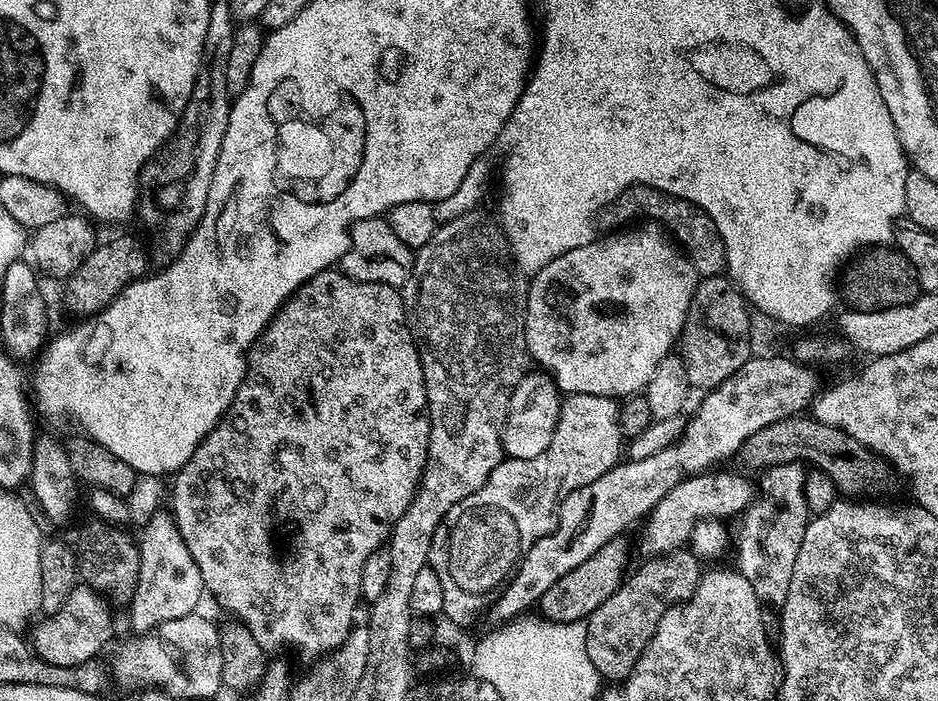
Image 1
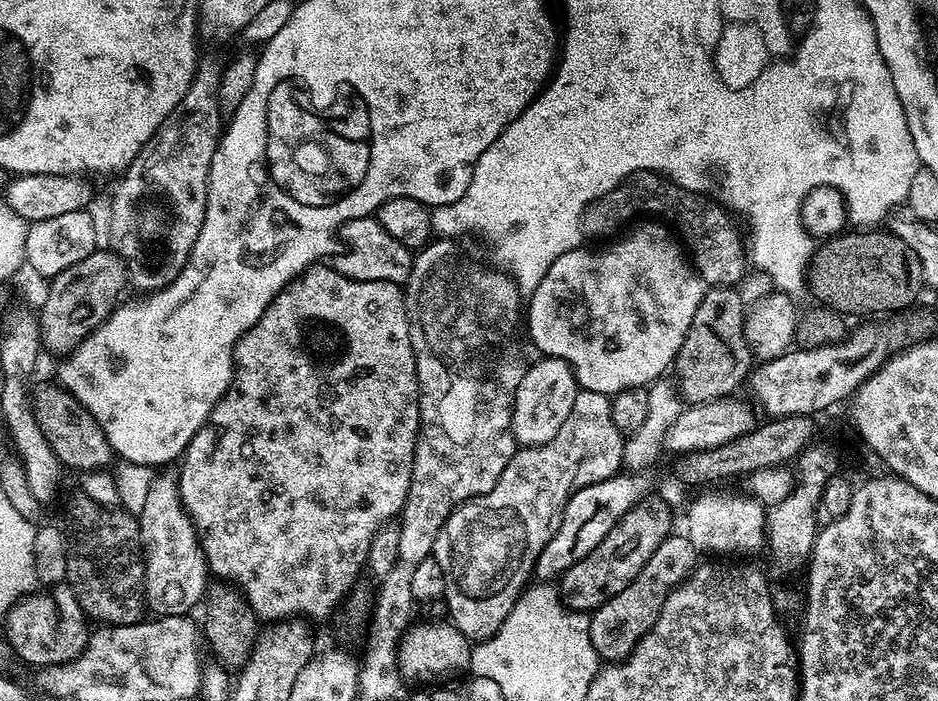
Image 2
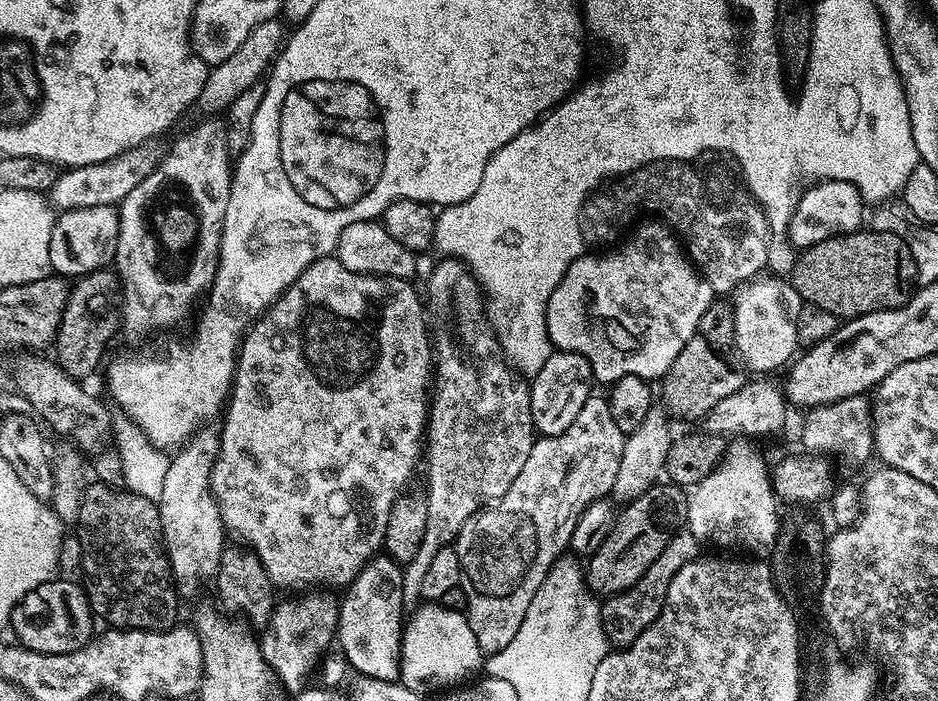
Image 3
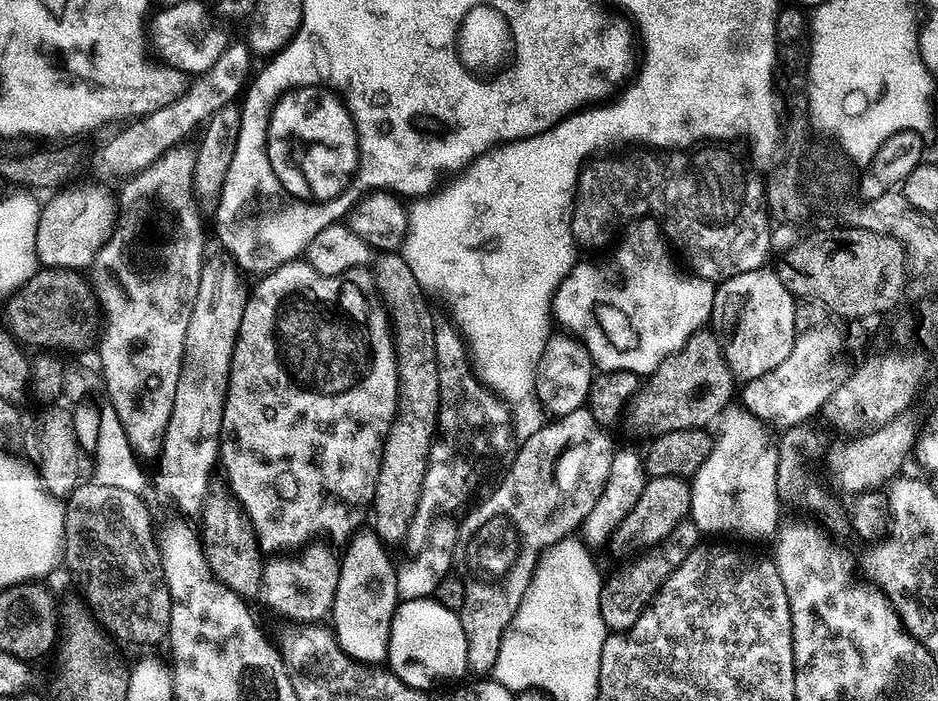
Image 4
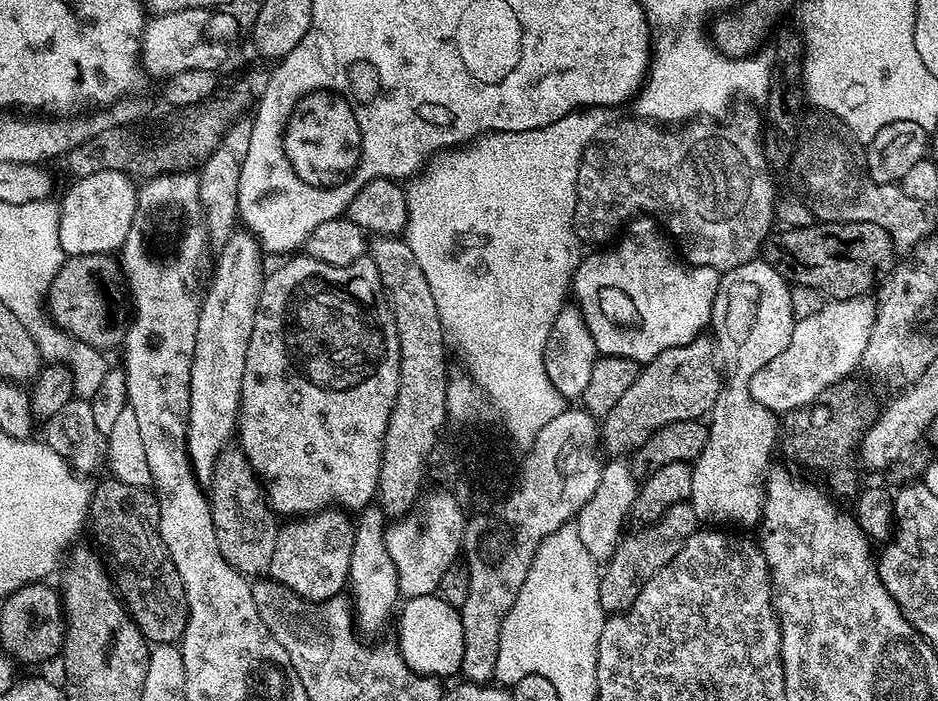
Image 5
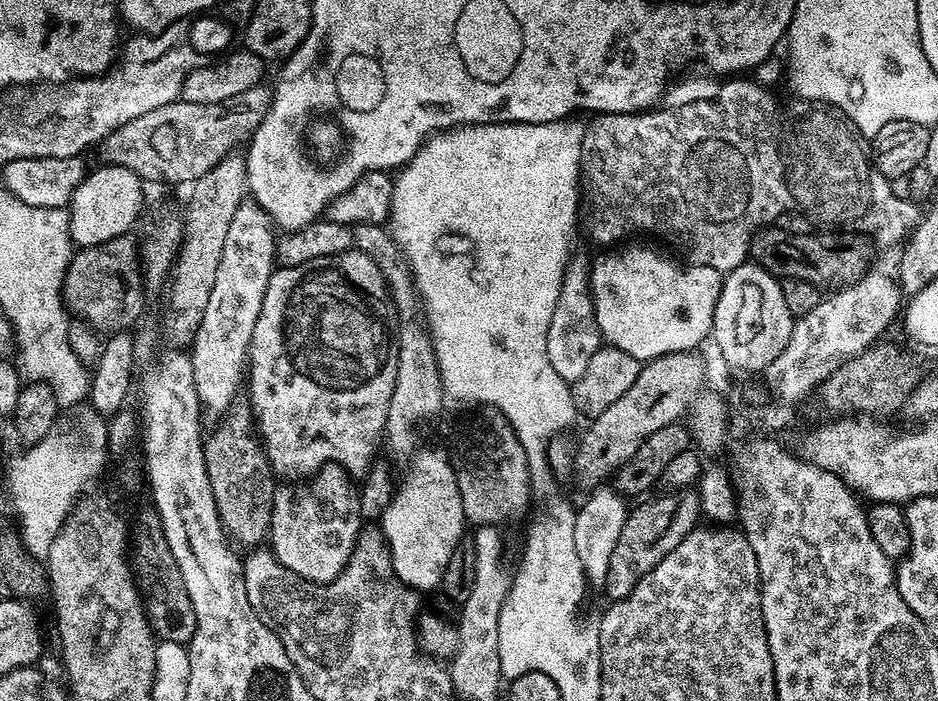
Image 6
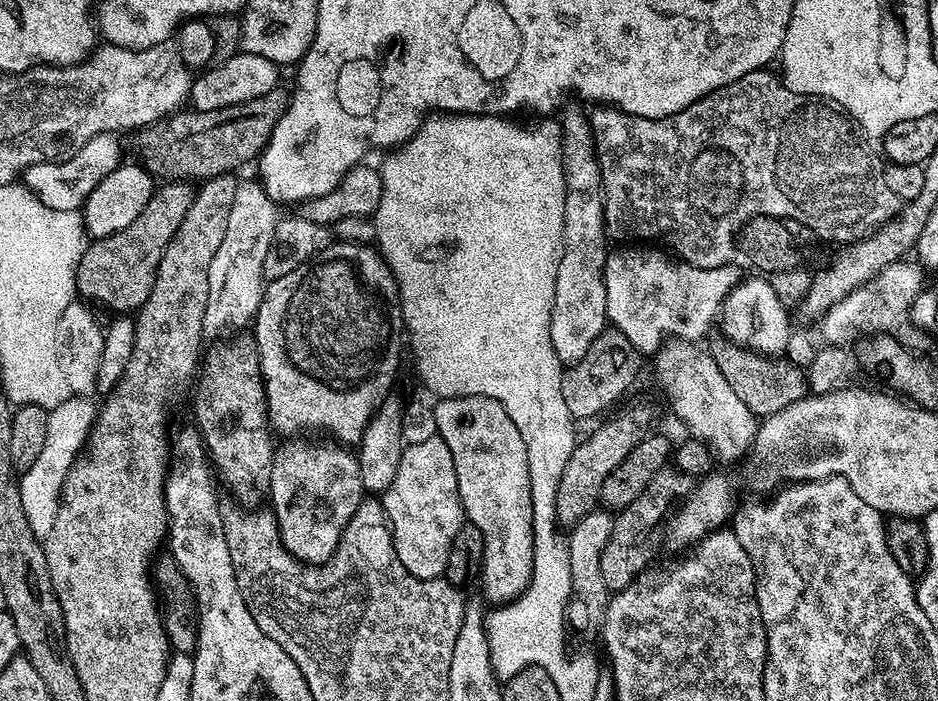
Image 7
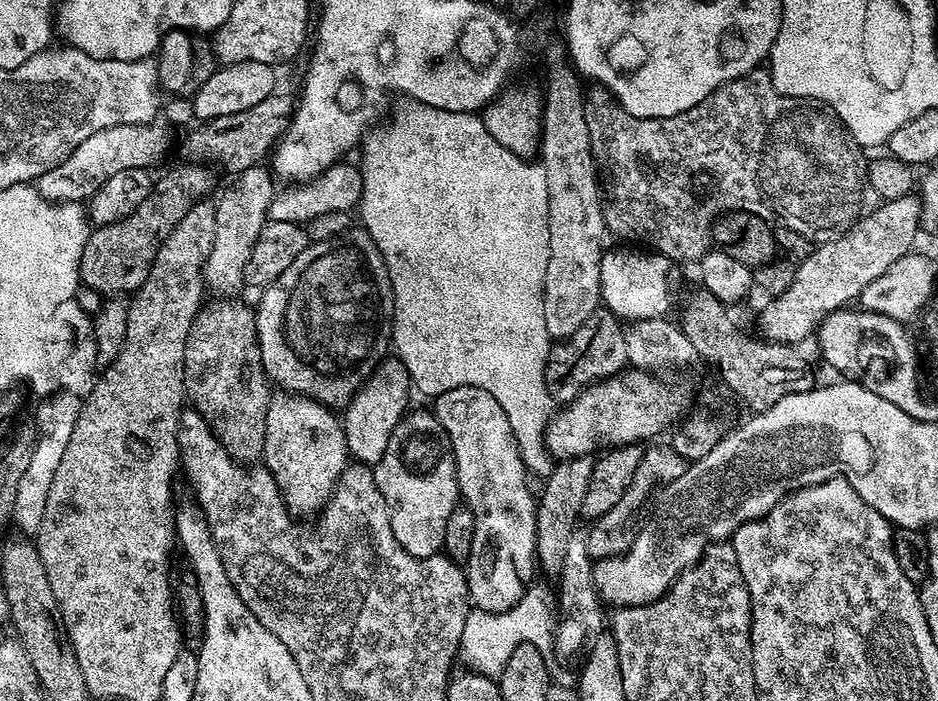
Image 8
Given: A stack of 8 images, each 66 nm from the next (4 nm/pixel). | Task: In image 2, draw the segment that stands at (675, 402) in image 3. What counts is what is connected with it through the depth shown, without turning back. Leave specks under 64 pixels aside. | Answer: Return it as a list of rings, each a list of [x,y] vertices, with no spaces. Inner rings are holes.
[[[732,286],[709,287],[700,303],[701,309],[717,308],[722,319],[732,320],[732,332],[737,336],[736,356],[732,353],[731,346],[714,329],[703,328],[703,323],[700,322],[693,324],[687,338],[682,342],[680,353],[676,355],[675,379],[678,381],[681,396],[688,404],[706,405],[711,400],[731,397],[731,392],[739,384],[741,387],[749,375],[750,364],[747,364],[747,360],[750,360],[750,349],[748,340],[743,336],[746,308],[740,305],[740,296],[736,291],[737,289]]]

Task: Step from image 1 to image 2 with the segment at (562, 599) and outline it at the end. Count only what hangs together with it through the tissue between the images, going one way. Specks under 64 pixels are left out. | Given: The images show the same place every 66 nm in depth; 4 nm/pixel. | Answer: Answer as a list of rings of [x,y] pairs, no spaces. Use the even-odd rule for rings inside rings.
[[[655,494],[642,499],[640,503],[632,507],[626,515],[623,516],[602,540],[586,556],[586,558],[575,563],[574,566],[567,569],[560,578],[560,592],[569,607],[576,611],[593,612],[600,608],[605,602],[609,601],[615,594],[620,594],[634,579],[638,573],[644,569],[646,562],[652,559],[654,551],[661,545],[662,541],[667,540],[673,531],[672,512],[669,506]]]

